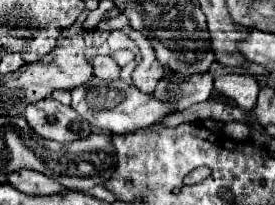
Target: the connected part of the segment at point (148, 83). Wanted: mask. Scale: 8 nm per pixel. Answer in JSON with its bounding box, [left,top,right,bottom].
[129,29,165,93]

